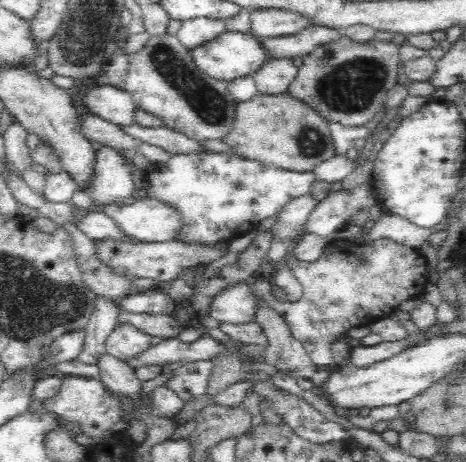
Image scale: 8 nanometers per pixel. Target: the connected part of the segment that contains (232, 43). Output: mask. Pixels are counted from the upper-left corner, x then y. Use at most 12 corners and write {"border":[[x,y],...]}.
{"border":[[227,30],[187,52],[201,73],[225,82],[267,59],[254,34]]}

